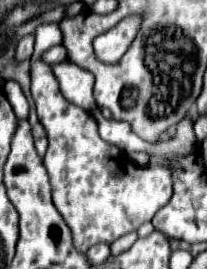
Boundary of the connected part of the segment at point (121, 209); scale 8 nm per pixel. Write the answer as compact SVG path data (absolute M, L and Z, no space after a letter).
M40 23L34 35L36 45L30 59L30 92L48 137L44 167L52 185L52 201L72 231L76 251L86 253L92 245L110 245L122 235L136 231L142 223L152 221L156 211L172 197L172 171L166 165L152 165L150 169L136 167L124 151L106 143L98 135L96 119L82 107L66 103L52 67L42 61L42 55L50 47L62 43L58 23Z

